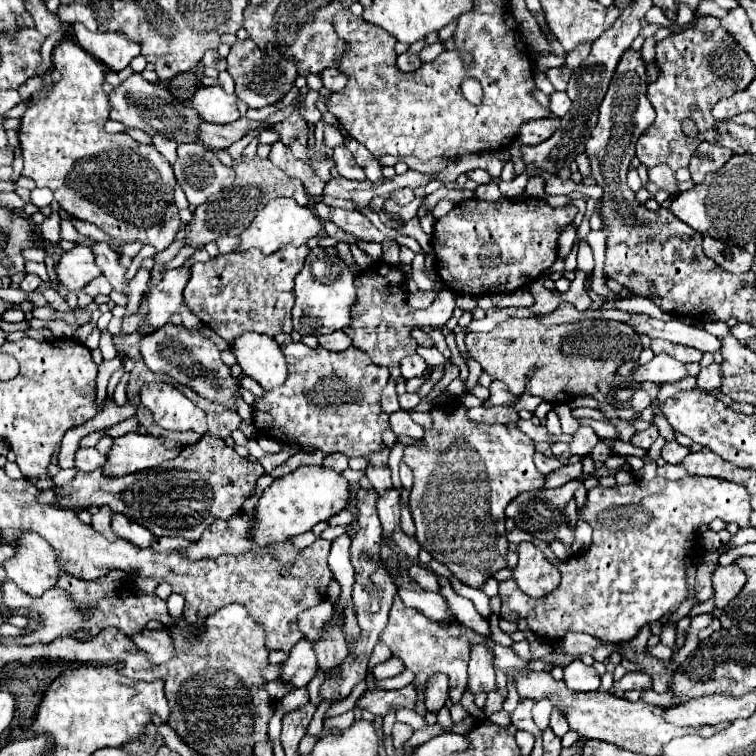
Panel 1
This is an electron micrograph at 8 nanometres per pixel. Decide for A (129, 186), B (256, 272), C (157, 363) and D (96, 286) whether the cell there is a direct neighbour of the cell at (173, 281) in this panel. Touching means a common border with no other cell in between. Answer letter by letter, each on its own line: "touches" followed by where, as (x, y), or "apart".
A: apart
B: touches (187, 306)
C: touches (191, 329)
D: apart

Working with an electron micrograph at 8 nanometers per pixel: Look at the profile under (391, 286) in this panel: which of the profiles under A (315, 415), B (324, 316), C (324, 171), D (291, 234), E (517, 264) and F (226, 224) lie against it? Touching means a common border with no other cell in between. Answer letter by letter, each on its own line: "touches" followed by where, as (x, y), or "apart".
A: touches (370, 357)
B: touches (354, 302)
C: apart
D: apart
E: touches (450, 289)
F: apart

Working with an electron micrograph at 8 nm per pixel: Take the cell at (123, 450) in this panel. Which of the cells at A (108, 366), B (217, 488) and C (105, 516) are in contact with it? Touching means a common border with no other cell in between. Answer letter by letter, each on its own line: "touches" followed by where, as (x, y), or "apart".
A: apart
B: touches (139, 471)
C: apart

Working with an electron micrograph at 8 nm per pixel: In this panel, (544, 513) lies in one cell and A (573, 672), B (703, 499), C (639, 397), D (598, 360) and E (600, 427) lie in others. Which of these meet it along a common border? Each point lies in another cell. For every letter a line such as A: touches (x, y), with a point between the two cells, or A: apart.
A: apart
B: touches (544, 542)
C: apart
D: apart
E: apart

